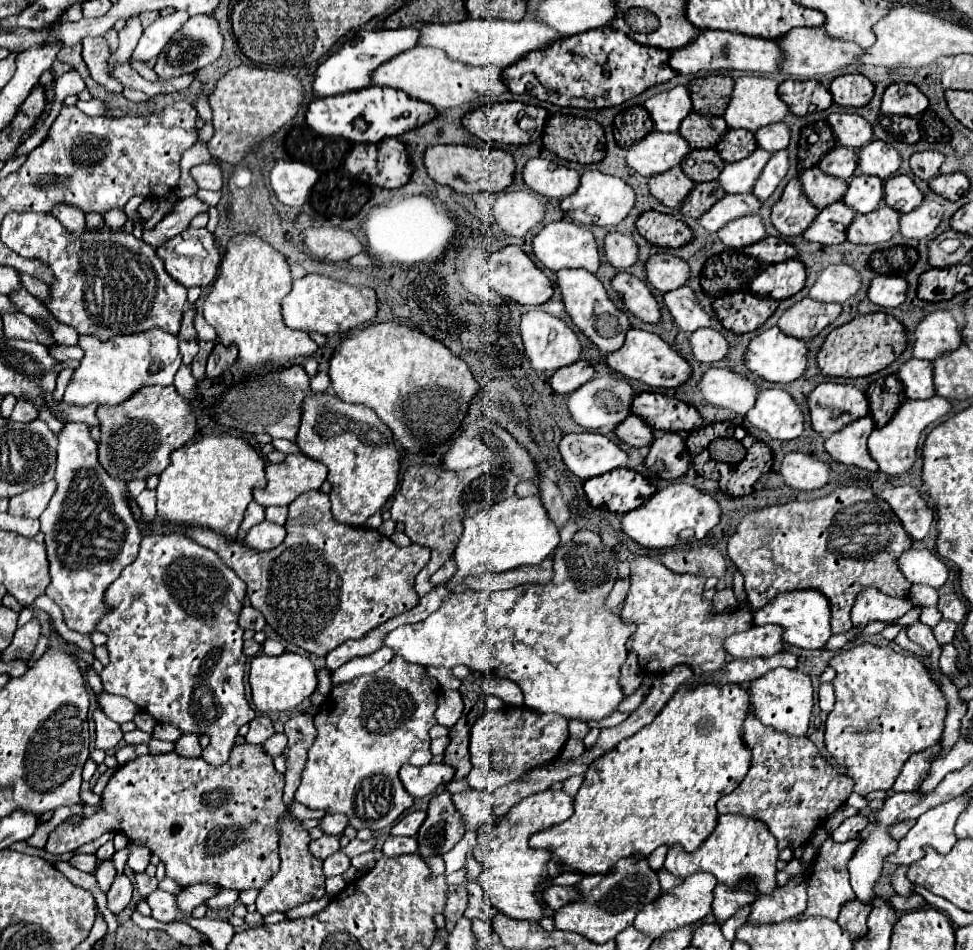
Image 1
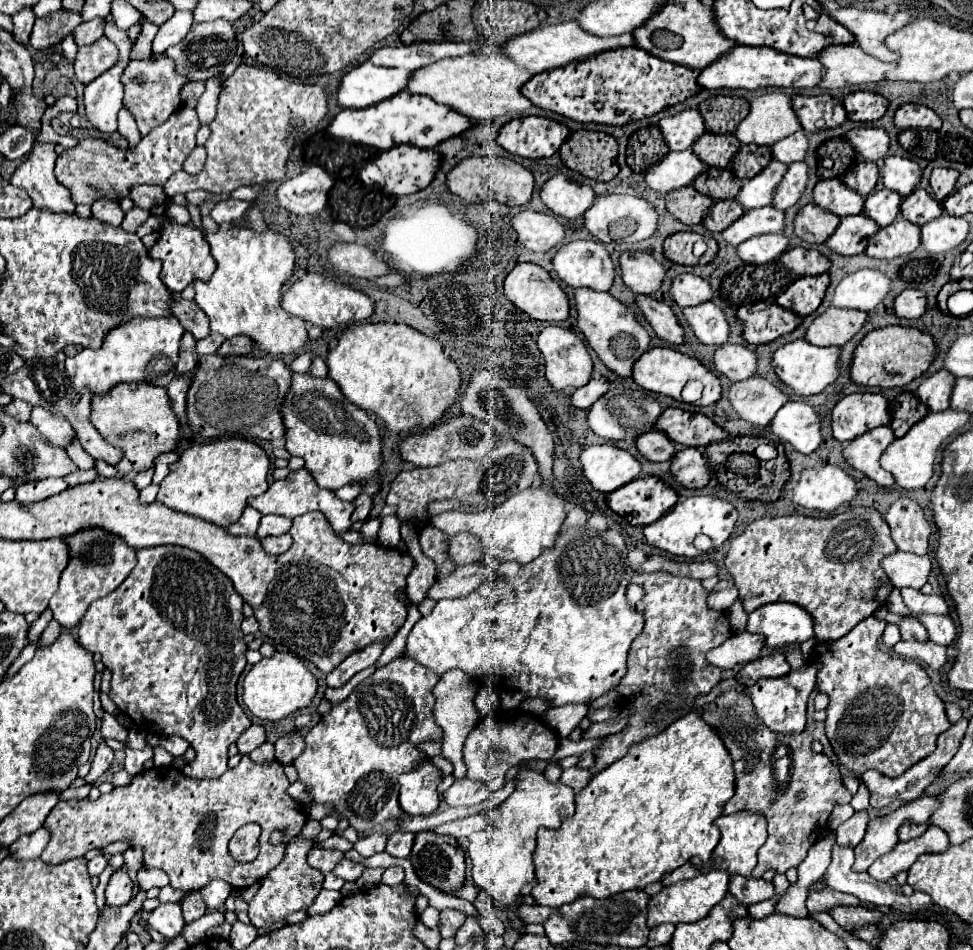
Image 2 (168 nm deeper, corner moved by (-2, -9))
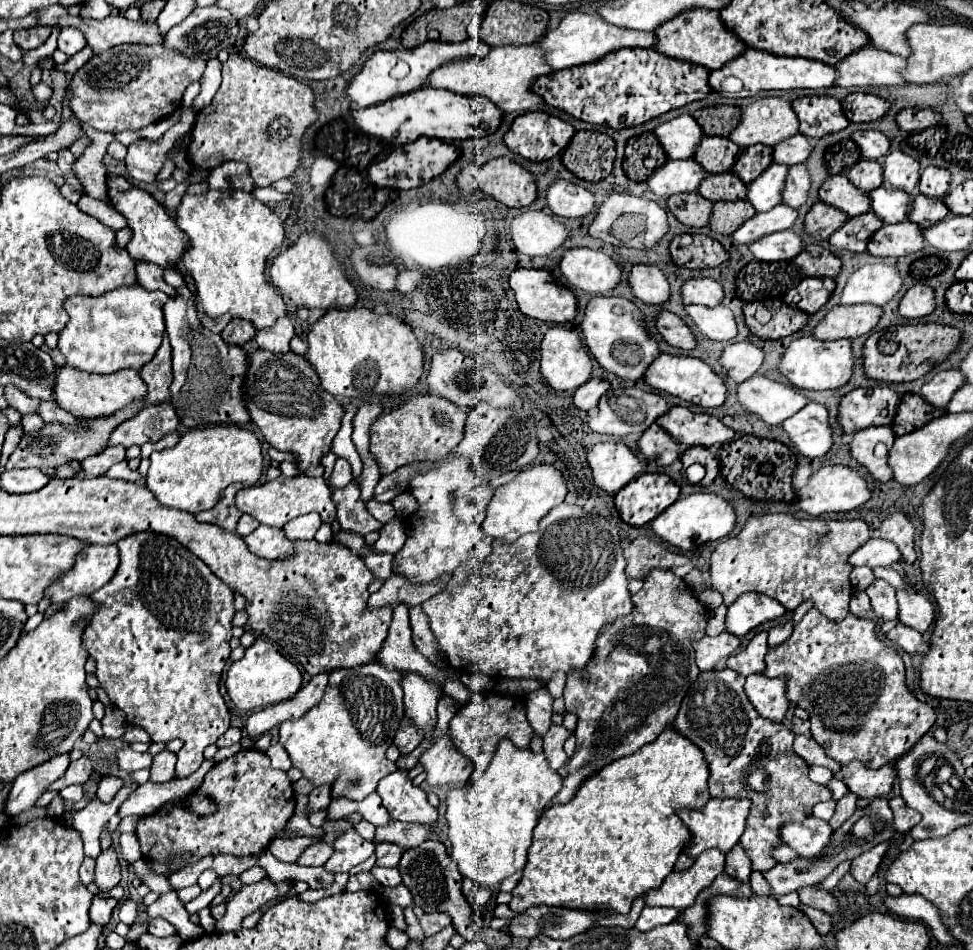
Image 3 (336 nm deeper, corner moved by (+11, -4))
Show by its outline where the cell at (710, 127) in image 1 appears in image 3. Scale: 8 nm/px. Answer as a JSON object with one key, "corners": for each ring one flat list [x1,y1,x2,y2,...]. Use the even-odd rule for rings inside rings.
{"corners":[[703,137,693,159,705,167,707,173,725,173,735,163,737,153,739,147,727,137]]}

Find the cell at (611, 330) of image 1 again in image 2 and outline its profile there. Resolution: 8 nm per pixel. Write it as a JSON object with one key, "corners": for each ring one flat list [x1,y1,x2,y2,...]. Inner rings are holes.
{"corners":[[590,288,576,290,576,310,578,310,578,328,586,336,588,344,598,354,598,358,618,376,630,378,636,358,640,358,644,352,648,352,648,348,652,348,650,334,636,320,636,314,608,292,596,292]]}

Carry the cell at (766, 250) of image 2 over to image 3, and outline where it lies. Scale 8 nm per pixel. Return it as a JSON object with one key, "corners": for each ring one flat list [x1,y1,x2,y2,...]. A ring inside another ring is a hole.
{"corners":[[785,229,751,243,749,251,759,261,787,261,803,251,803,241,791,229]]}

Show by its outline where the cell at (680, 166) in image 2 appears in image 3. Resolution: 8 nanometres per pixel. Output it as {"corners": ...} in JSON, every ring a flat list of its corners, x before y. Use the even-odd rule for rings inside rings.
{"corners":[[667,159,663,167,653,171,653,175,647,179,647,185,659,197,693,193,705,175,707,171,695,159]]}

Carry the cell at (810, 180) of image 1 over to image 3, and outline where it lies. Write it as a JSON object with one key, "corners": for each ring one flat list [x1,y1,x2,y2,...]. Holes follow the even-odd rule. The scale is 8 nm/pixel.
{"corners":[[831,175,819,189,819,199,849,217,869,211,867,193,861,193,845,175]]}

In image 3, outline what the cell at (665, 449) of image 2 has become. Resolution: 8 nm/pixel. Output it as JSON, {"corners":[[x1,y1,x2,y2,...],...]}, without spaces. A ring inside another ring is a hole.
{"corners":[[655,423,643,431,637,445,647,459,657,461,659,465,671,465,675,459,679,459,677,443]]}

